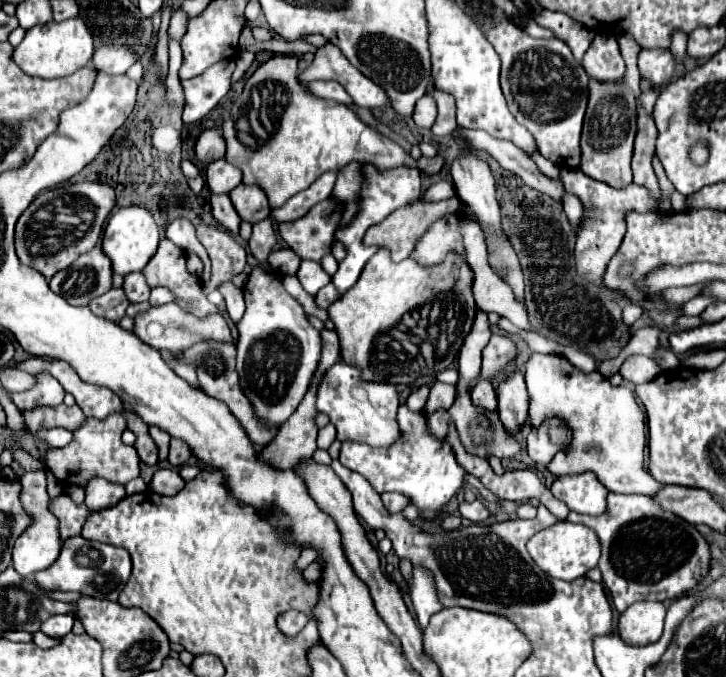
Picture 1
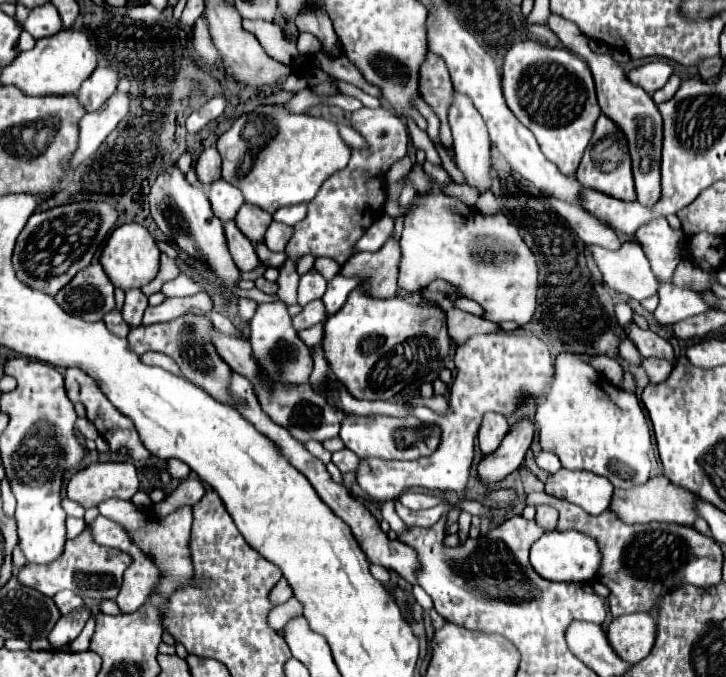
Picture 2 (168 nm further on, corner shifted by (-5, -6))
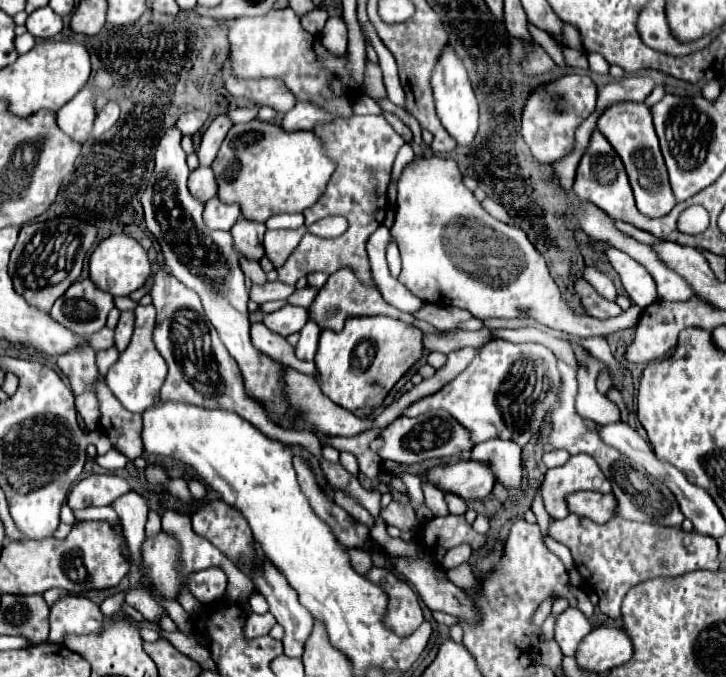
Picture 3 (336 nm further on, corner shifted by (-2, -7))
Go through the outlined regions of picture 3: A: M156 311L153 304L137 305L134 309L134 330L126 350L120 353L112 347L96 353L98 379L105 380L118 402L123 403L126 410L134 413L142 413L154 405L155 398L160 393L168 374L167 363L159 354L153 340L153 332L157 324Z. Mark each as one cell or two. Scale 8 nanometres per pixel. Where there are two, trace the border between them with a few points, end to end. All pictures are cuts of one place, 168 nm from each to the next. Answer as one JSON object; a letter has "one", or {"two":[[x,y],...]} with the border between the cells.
{"A":{"two":[[120,353],[107,371],[105,379]]}}

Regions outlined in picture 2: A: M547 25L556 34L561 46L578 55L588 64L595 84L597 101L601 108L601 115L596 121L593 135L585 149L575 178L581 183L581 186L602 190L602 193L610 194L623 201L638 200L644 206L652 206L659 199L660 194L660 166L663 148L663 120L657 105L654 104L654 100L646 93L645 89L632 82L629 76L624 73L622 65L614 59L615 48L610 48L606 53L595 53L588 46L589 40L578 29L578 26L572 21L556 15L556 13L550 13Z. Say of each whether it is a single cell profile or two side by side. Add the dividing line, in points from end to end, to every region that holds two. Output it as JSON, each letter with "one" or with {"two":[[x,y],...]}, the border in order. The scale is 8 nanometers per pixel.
{"A":{"two":[[601,113],[604,112],[625,135],[637,199]]}}

